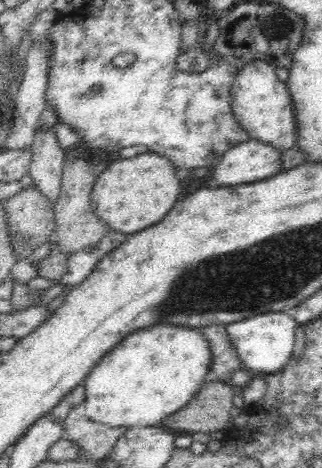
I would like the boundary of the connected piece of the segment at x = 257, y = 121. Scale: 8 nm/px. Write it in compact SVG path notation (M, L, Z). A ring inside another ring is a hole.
M252 60L247 62L238 70L236 81L231 87L231 106L233 114L237 119L238 124L248 132L250 138L266 142L279 150L289 150L296 147L297 144L297 129L294 106L287 83L281 81L275 73L275 66L271 66L269 61Z

